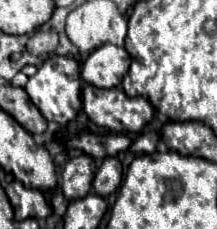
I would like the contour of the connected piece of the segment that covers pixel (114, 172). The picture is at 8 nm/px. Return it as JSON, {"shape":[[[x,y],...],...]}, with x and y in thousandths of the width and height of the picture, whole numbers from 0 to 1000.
{"shape":[[[493,681],[465,716],[465,734],[447,742],[438,786],[429,786],[438,847],[502,856],[512,838],[530,838],[558,803],[558,769],[567,769],[558,760],[558,707],[530,681]]]}

